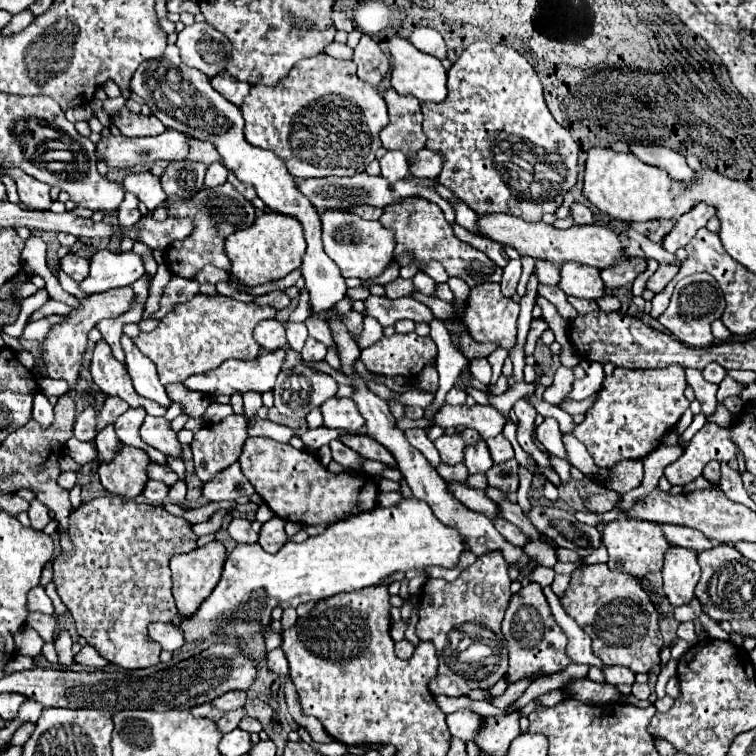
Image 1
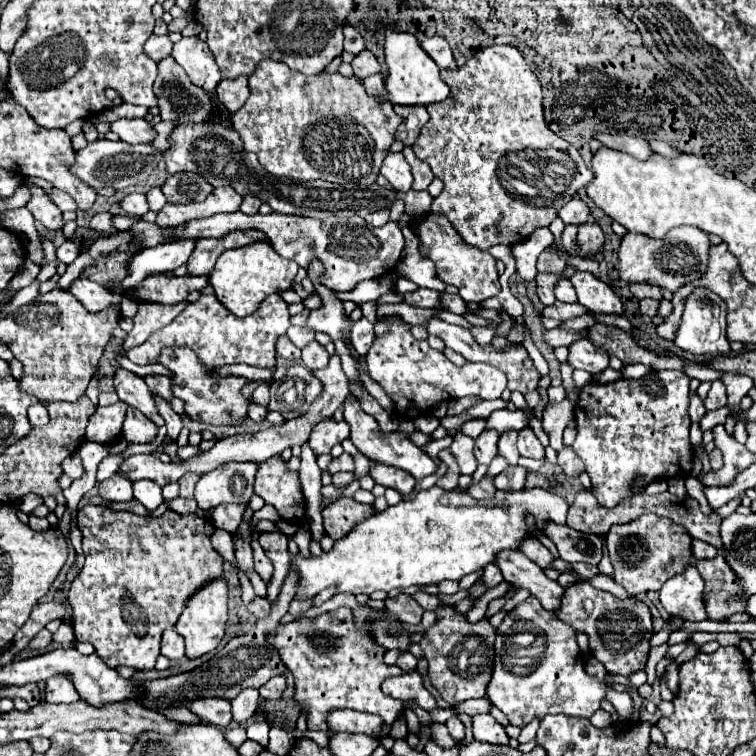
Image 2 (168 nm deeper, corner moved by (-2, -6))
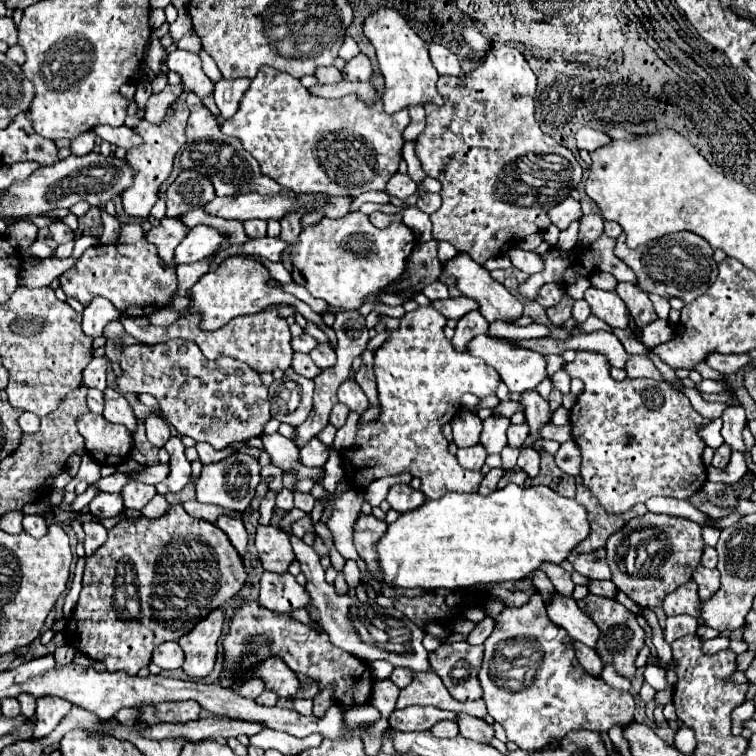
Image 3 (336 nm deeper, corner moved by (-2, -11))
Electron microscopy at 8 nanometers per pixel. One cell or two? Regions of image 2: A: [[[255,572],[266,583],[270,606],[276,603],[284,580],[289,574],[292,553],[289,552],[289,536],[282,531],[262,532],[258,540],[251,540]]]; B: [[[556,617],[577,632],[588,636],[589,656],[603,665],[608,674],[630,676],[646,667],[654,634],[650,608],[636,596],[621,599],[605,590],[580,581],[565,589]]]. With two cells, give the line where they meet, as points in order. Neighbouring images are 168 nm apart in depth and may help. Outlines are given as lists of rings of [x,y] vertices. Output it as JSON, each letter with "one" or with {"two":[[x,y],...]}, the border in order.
{"A":{"two":[[258,540],[272,567],[268,583]]},"B":"one"}

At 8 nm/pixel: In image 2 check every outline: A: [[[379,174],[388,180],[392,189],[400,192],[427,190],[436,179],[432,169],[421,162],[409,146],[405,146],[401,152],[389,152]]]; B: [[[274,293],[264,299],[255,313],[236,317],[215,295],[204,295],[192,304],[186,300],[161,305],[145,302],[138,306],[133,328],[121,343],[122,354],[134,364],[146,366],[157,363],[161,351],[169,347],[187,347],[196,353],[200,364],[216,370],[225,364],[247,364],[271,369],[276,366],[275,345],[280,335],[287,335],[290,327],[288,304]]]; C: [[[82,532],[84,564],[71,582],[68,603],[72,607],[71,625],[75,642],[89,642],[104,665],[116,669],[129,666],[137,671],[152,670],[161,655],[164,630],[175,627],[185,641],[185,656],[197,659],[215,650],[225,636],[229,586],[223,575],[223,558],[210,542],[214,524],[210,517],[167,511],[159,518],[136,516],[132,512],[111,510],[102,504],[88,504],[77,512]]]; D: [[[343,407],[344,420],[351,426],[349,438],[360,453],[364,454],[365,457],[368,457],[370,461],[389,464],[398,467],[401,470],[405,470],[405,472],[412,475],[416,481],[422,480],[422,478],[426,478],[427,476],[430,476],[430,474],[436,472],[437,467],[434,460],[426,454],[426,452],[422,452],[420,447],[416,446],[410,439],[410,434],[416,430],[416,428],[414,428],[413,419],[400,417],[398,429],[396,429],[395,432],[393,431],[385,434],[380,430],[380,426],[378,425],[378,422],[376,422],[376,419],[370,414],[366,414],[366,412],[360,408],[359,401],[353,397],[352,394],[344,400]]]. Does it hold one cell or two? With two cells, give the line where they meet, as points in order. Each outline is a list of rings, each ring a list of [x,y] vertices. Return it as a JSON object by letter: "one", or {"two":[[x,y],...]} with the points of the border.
{"A":{"two":[[401,151],[410,167],[412,188]]},"B":{"two":[[190,304],[188,303],[167,324],[154,331],[144,341],[122,351]]},"C":{"two":[[222,575],[209,578],[184,601],[174,624],[175,626]]},"D":"one"}

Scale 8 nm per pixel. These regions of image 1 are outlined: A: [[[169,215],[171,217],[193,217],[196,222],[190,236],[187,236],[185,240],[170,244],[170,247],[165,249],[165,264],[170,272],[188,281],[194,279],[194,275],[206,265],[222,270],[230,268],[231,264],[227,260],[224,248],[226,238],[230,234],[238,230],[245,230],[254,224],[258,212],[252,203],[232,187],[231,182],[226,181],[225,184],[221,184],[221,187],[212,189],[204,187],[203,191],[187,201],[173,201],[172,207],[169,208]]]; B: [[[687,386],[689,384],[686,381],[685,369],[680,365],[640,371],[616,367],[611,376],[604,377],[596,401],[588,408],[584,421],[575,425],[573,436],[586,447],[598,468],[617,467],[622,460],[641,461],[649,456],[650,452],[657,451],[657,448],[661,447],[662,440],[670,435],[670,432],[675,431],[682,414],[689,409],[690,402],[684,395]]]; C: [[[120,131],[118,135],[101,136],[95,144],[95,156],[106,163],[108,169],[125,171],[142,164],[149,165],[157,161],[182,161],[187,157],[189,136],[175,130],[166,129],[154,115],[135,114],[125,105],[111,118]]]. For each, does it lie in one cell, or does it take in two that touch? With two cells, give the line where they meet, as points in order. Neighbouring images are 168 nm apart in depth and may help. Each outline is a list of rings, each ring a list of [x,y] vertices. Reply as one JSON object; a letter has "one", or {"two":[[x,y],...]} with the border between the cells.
{"A":"one","B":"one","C":{"two":[[167,129],[161,133],[146,136],[128,136],[120,133]]}}

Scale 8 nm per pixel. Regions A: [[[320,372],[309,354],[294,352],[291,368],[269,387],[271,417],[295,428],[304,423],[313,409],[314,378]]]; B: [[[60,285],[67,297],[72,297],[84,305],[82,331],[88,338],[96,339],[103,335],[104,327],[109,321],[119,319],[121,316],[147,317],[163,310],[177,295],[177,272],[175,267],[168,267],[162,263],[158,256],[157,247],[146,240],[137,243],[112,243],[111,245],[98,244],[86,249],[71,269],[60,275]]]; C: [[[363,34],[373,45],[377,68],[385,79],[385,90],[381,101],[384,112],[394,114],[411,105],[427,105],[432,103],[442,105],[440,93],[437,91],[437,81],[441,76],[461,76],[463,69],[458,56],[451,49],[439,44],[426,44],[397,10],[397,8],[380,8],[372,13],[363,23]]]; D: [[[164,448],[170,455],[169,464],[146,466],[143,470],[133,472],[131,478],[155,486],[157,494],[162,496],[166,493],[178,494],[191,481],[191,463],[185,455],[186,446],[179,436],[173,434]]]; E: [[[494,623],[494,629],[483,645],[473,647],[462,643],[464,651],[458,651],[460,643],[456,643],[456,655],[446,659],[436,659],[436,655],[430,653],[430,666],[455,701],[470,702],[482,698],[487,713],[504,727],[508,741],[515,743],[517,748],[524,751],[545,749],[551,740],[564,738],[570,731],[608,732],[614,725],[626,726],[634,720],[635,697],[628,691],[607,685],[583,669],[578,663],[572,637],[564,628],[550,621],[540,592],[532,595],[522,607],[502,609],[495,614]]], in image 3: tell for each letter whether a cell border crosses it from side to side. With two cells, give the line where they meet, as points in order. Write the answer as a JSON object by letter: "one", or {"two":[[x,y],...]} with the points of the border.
{"A":{"two":[[290,368],[302,375],[313,380]]},"B":{"two":[[85,308],[96,296],[103,296],[121,315]]},"C":{"two":[[429,44],[428,54],[431,63],[440,76]]},"D":{"two":[[169,464],[165,478],[154,485]]},"E":{"two":[[483,645],[482,662],[477,671],[477,679],[482,691],[481,697]]}}

